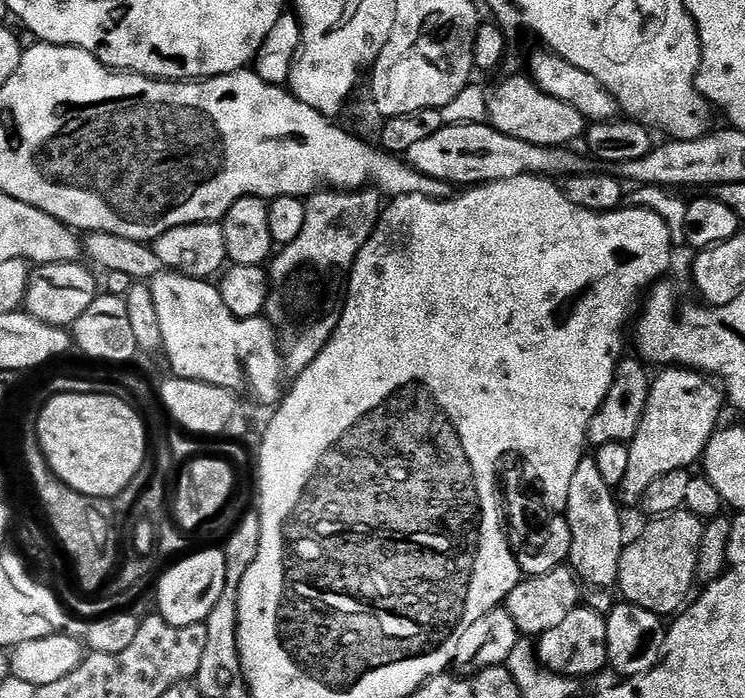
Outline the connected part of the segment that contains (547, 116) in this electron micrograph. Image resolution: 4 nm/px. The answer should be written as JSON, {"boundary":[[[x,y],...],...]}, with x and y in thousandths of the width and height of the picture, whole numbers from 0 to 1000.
{"boundary":[[[707,107],[687,109],[677,115],[666,126],[666,133],[654,145],[655,163],[660,182],[674,192],[705,201],[713,206],[733,206],[737,209],[757,209],[762,201],[773,201],[785,193],[787,173],[784,166],[770,152],[741,140],[733,135]]]}

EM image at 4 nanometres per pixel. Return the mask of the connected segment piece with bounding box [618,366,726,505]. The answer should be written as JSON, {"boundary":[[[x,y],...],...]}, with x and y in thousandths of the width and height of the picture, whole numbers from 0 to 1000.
{"boundary":[[[911,524],[887,533],[891,534],[877,543],[867,593],[846,633],[846,673],[840,673],[840,685],[835,685],[830,701],[839,723],[858,723],[872,696],[894,679],[928,672],[928,665],[938,666],[949,636],[969,607],[966,595],[972,579],[974,585],[974,567],[960,543]]]}

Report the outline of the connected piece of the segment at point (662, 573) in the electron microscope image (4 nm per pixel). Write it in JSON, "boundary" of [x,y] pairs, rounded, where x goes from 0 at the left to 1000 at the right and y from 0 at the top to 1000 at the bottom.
{"boundary":[[[914,731],[877,744],[874,749],[850,779],[847,775],[839,784],[832,801],[830,848],[842,864],[862,868],[862,874],[872,874],[879,883],[897,885],[911,878],[930,852],[929,835],[937,831],[937,788],[946,746],[930,734]]]}

